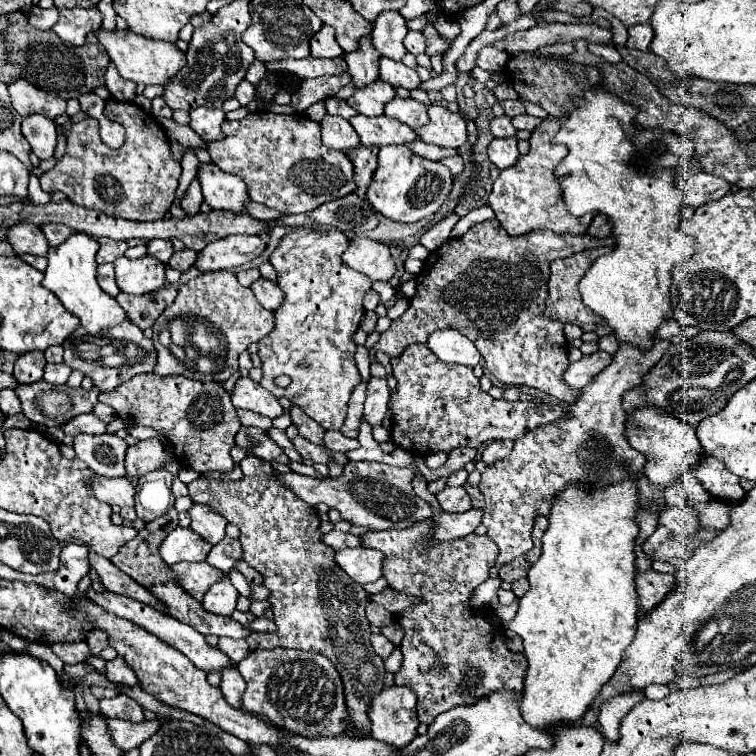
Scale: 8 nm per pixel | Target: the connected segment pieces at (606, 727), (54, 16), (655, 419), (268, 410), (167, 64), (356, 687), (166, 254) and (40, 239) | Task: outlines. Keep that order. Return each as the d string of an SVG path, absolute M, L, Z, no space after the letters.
M629 691L629 695L621 693L617 697L611 697L609 701L603 701L599 705L599 715L597 715L597 721L601 725L601 731L603 735L609 739L609 741L617 741L619 739L619 725L621 725L621 719L629 713L629 709L633 709L633 705L641 703L645 699L645 693L643 691Z
M54 6L52 9L44 9L44 15L38 13L38 11L36 15L36 13L31 9L29 15L26 13L25 15L27 15L31 26L41 30L48 30L57 22L59 10Z
M641 407L633 413L627 413L625 437L633 449L641 451L647 457L643 473L649 477L651 483L659 487L667 487L683 471L691 471L691 465L695 465L703 457L703 449L695 437L695 429L677 421L677 417L669 417L669 413L657 407Z
M243 377L235 383L231 401L239 409L249 409L249 411L265 415L269 419L275 419L281 413L285 413L285 409L279 405L279 399L273 393L265 391L259 383L251 381L249 377Z
M97 31L99 43L105 47L109 59L117 65L119 75L123 79L143 83L143 85L167 85L171 77L185 65L185 55L175 47L175 43L169 41L153 41L147 37L141 37L133 31Z
M245 457L245 459L241 461L241 469L243 469L243 479L239 479L239 481L217 481L217 479L199 477L199 479L195 479L193 483L189 483L187 487L189 487L189 497L191 497L195 503L205 503L205 505L209 505L215 513L221 513L229 523L233 523L233 525L239 527L239 531L241 531L239 541L241 541L241 549L243 549L243 561L249 563L253 569L257 569L257 571L263 575L263 585L265 585L265 587L269 589L269 593L271 593L271 595L267 597L267 601L271 603L273 621L275 621L275 625L277 625L277 631L271 633L271 635L269 635L269 633L251 633L251 635L247 637L247 645L249 645L249 649L291 647L291 649L303 649L303 651L311 651L311 653L321 653L321 655L325 655L325 657L337 667L337 671L339 671L339 675L341 675L341 679L343 679L343 685L345 685L345 699L347 699L347 707L349 707L349 721L355 721L355 725L357 725L357 727L355 727L357 731L353 729L349 735L369 735L367 709L369 709L369 703L371 703L373 695L377 695L377 691L381 691L381 687L385 685L385 683L383 683L383 675L385 675L383 659L377 657L377 653L373 651L373 647L371 647L371 643L369 643L371 631L369 631L369 621L367 621L367 617L365 617L365 605L369 603L369 593L367 593L357 581L353 581L351 577L347 577L343 569L337 569L335 549L329 549L329 547L321 541L321 537L323 537L323 533L321 533L321 529L319 529L319 527L321 527L321 519L319 519L315 507L307 505L305 501L301 501L299 497L295 497L289 489L285 489L283 485L279 485L277 481L273 481L273 479L271 479L273 469L271 469L271 465L269 465L267 461L263 461L263 459L259 459L259 457Z
M153 239L147 245L147 255L155 257L155 259L159 259L163 263L167 263L169 257L173 255L173 243L165 241L165 239Z
M33 223L13 225L7 233L7 239L13 245L17 255L31 253L31 255L45 257L49 251L49 243L45 241L45 235L41 235L41 229Z

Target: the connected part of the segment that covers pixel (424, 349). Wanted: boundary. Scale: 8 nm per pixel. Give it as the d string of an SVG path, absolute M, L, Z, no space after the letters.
M411 345L409 349L403 351L399 359L391 359L391 369L397 379L397 391L391 395L389 401L389 411L393 413L393 429L391 429L391 441L413 453L413 455L429 455L437 451L449 453L455 447L473 447L479 449L487 441L497 441L497 439L511 439L515 441L517 437L523 437L525 433L545 425L559 421L567 415L567 411L553 403L553 405L539 405L539 403L509 403L505 399L493 399L489 393L485 393L479 387L479 379L473 375L471 367L465 365L453 365L453 363L443 363L427 345Z

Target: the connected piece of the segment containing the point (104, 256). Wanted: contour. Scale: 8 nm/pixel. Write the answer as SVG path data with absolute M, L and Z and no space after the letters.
M101 237L101 239L97 239L97 243L101 245L99 251L97 251L97 263L113 263L117 257L121 257L127 251L125 241L115 241L115 239Z

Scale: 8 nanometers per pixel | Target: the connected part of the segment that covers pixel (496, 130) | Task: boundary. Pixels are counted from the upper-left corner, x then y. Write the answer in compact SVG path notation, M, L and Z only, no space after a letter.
M507 115L493 117L489 127L495 137L515 137L515 133L517 133L517 129L513 129L513 125L511 125L511 117L507 117Z

